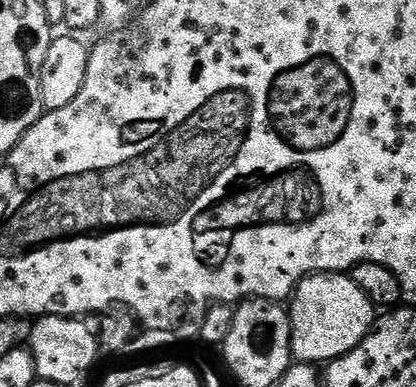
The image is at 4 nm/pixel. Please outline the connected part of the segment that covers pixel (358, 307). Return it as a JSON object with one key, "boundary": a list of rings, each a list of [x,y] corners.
{"boundary":[[[349,273],[337,274],[311,274],[298,285],[298,289],[292,295],[292,301],[288,306],[290,316],[290,352],[299,363],[302,364],[329,364],[335,358],[342,358],[352,348],[356,348],[363,342],[376,325],[376,307],[360,288],[350,278]]]}

